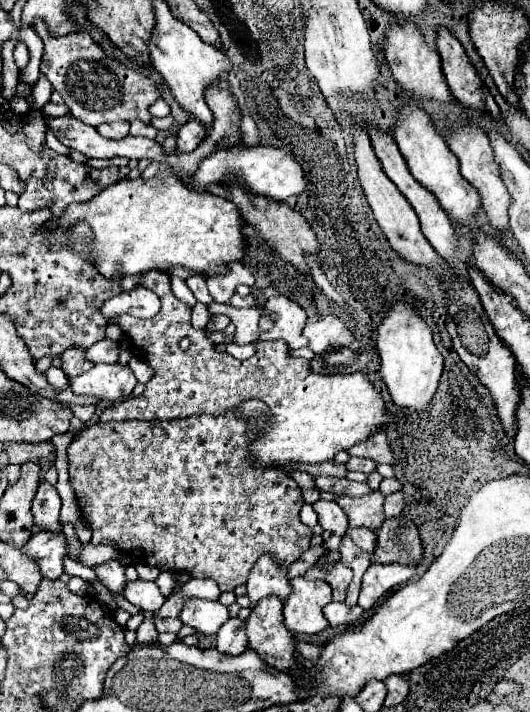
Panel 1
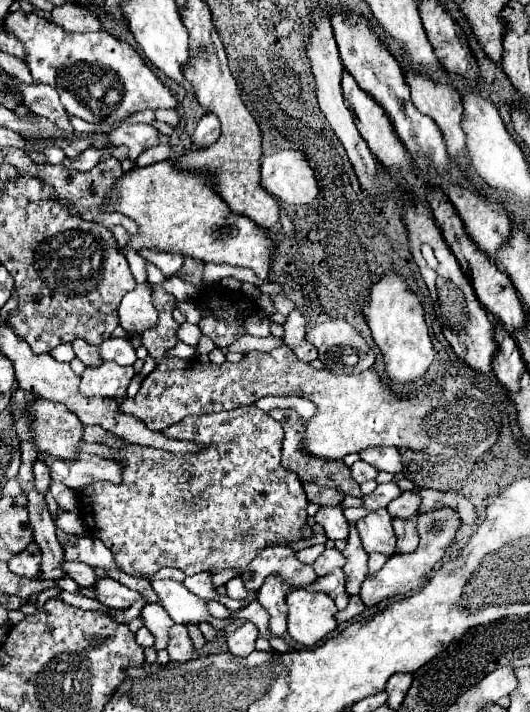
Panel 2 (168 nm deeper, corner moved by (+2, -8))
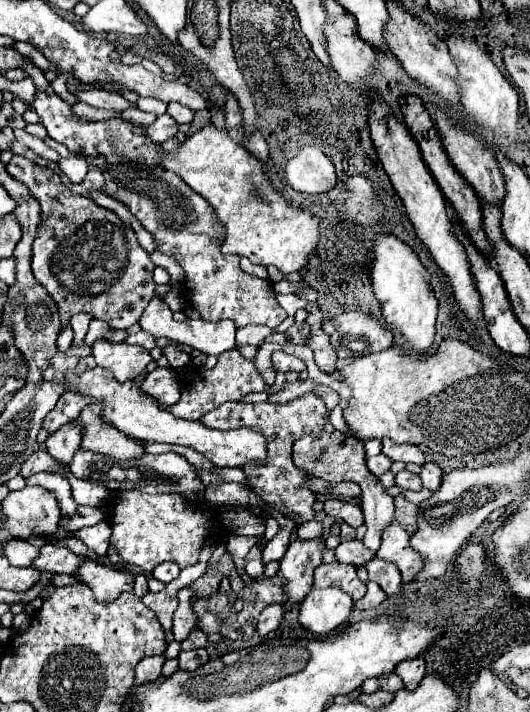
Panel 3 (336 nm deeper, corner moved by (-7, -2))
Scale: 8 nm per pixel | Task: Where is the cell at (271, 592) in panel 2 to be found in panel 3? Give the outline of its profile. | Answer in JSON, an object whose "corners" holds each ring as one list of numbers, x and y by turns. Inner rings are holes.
{"corners":[[294,540,284,558,280,560,278,578,284,580,282,588,288,594,288,604,300,604,312,588,314,570,322,564,324,540]]}

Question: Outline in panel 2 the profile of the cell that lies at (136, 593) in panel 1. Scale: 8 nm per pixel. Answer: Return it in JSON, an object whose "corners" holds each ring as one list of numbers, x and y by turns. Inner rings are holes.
{"corners":[[107,576,97,578,93,590,97,594,95,598,107,608,129,608,135,600,141,598,139,592,135,592,135,590,131,590,131,588,111,580,111,578,107,578]]}

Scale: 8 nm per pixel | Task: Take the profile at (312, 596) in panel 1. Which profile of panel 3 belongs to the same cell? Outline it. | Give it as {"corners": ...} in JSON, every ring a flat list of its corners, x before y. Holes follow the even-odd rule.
{"corners":[[312,588,300,604,300,624,304,630,326,636,344,624,352,612,352,596,338,588]]}

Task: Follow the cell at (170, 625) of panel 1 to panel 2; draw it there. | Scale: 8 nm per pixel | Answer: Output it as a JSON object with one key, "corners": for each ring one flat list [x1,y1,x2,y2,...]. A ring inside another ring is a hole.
{"corners":[[177,624,171,628,171,640,169,640,167,652,173,662,189,662,195,658,195,648,191,644,191,638,185,626]]}

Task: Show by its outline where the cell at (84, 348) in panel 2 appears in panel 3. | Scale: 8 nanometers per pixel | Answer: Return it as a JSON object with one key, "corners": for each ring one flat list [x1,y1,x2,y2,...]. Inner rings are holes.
{"corners":[[92,320,88,334,86,334,86,344,92,346,96,340,102,340,102,338,108,338,108,336,110,336,110,328,100,320]]}

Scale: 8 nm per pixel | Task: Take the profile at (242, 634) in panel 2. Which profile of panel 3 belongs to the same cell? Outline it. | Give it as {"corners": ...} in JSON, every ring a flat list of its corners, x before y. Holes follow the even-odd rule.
{"corners":[[272,604,272,606,266,606,258,618,258,624,256,624,256,632,260,638,266,638,272,630,278,628,280,620,282,620,282,614,286,612,284,606,280,604]]}

